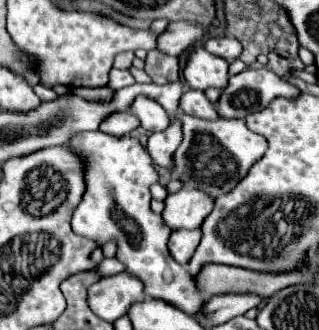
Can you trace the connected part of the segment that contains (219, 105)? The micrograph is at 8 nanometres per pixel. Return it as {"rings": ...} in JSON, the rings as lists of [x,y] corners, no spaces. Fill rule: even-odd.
{"rings":[[[246,68],[230,78],[216,102],[216,112],[222,118],[246,118],[252,112],[264,110],[274,98],[294,98],[300,90],[278,78],[272,70]]]}

